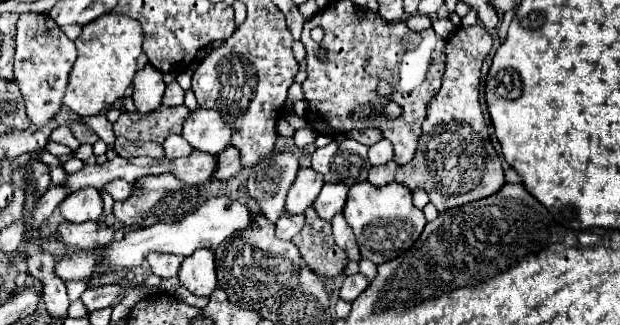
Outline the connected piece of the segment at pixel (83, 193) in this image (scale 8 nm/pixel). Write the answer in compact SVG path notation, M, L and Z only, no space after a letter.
M83 188L71 196L67 196L59 204L61 214L69 222L87 222L87 220L99 220L103 214L103 200L101 194L95 188Z

